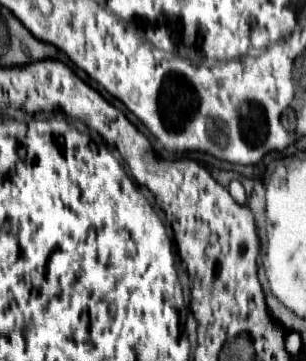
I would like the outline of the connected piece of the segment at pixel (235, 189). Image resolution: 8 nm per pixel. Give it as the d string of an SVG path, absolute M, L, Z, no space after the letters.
M231 181L229 183L229 193L231 193L231 197L239 203L239 205L245 205L247 203L247 197L245 197L245 189L243 189L243 185L239 183L239 181Z

